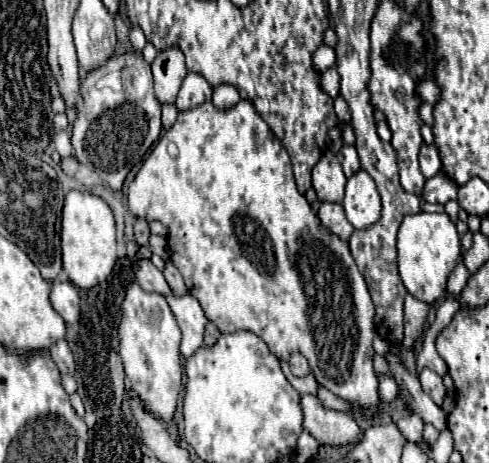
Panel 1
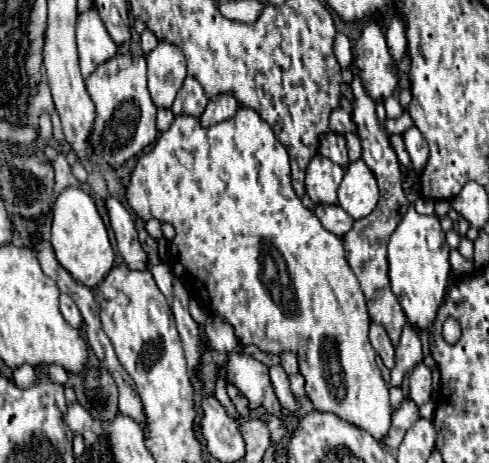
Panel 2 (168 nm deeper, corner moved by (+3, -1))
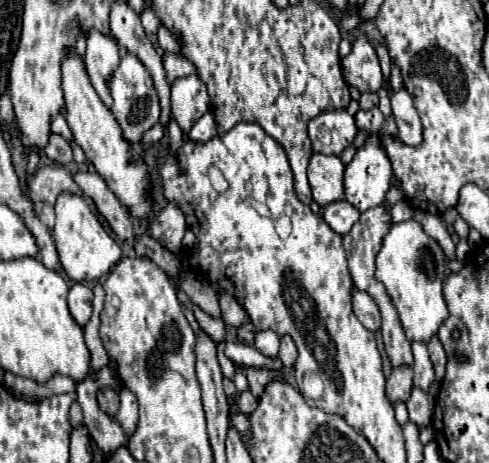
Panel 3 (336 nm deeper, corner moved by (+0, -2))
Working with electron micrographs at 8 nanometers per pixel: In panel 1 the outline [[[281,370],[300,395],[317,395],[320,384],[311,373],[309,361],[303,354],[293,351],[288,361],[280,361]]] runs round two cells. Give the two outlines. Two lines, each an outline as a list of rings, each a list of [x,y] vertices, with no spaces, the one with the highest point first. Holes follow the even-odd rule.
[[[293,351],[291,357],[289,357],[288,363],[290,364],[293,376],[303,377],[311,373],[309,361],[307,361],[307,358],[299,352]]]
[[[280,361],[281,370],[287,380],[293,385],[293,388],[299,392],[300,395],[317,395],[320,384],[317,383],[314,374],[310,373],[307,376],[296,377],[291,373],[290,364],[288,361]]]

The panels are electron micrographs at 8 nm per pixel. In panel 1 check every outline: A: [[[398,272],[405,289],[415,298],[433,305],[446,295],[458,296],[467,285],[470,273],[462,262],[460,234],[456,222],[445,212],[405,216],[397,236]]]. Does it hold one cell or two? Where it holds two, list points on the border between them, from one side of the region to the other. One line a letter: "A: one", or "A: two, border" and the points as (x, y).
A: two, border (461, 261), (451, 270), (446, 279), (446, 294)

